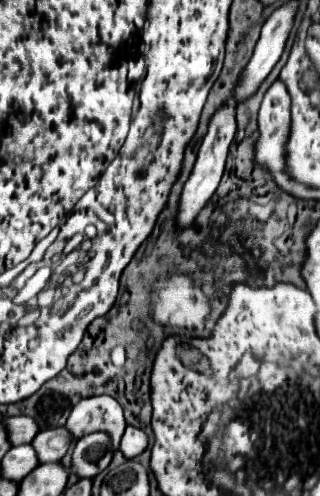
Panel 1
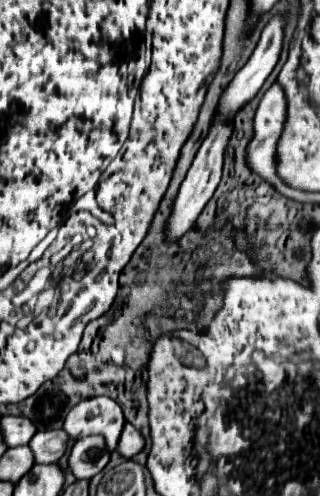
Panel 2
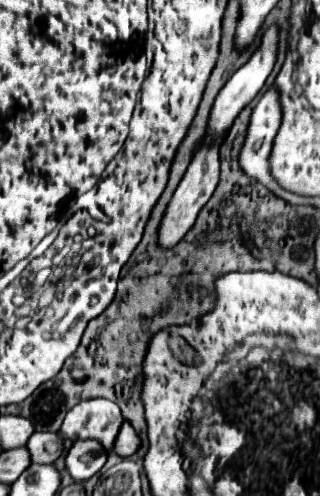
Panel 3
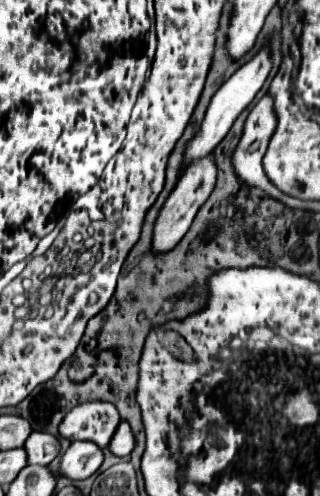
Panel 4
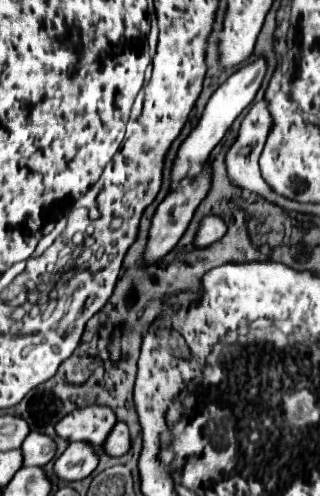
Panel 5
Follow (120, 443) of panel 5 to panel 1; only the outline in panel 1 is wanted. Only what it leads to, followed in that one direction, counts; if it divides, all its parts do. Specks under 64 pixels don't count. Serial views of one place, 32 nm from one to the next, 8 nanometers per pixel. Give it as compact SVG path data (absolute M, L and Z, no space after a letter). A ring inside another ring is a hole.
M126 426L126 432L122 436L122 444L120 444L120 450L126 458L134 458L138 454L142 454L148 446L148 436L140 430L140 428L134 428L134 426Z

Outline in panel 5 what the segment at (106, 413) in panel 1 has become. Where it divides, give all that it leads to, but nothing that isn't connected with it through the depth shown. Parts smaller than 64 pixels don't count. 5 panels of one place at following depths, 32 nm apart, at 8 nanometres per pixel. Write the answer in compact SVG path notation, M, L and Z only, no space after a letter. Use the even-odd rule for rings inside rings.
M90 404L76 408L68 416L64 416L60 424L56 424L56 434L60 438L66 438L68 442L86 440L102 448L104 440L108 438L108 432L112 432L116 422L118 418L110 406Z

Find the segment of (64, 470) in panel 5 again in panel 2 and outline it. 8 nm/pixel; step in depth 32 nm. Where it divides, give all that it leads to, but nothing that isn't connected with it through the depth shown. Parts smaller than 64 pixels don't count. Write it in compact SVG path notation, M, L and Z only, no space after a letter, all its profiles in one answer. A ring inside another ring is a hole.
M86 436L80 438L72 452L70 452L70 470L72 474L82 480L90 480L92 476L96 476L100 470L104 470L104 466L110 460L110 450L104 444L102 436Z

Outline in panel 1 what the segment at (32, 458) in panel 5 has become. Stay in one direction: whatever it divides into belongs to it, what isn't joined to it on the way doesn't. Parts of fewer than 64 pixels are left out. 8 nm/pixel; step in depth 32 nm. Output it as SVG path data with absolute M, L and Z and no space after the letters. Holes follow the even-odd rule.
M62 426L62 428L42 430L34 438L32 446L34 446L40 462L58 462L68 452L70 442L72 442L72 434Z

